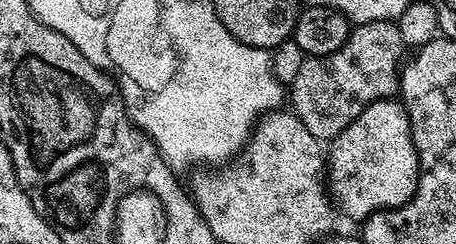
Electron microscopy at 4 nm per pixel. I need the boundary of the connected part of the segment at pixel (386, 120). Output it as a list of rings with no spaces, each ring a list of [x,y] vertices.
[[[398,99],[378,100],[370,104],[351,125],[329,144],[329,192],[337,205],[351,220],[362,222],[375,212],[386,208],[399,208],[408,204],[417,190],[419,181],[419,155],[411,137],[411,123],[407,110]]]

